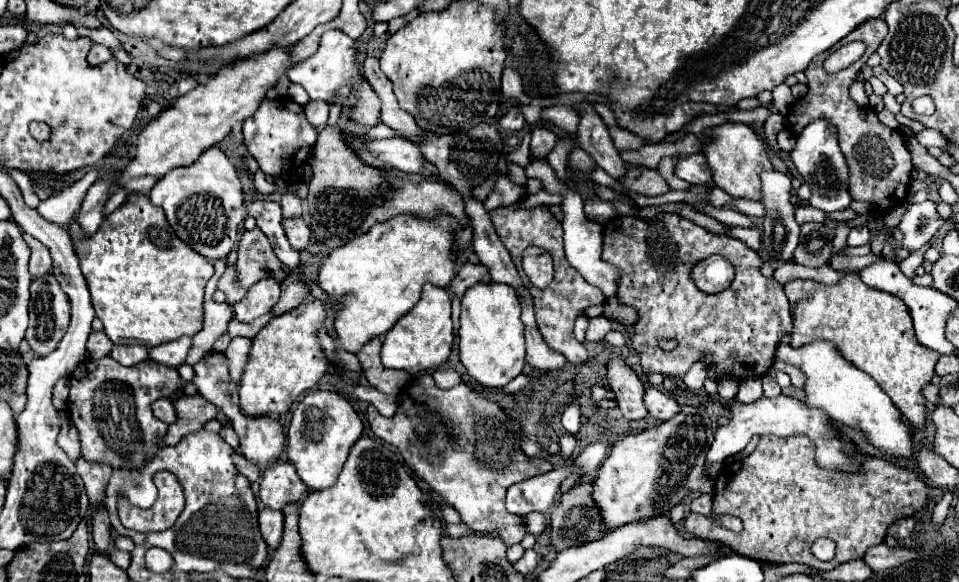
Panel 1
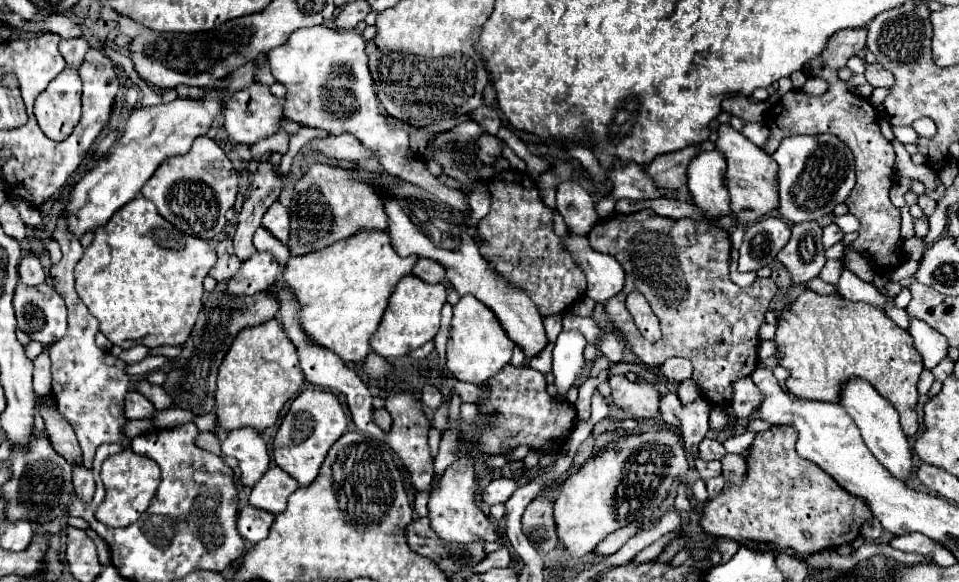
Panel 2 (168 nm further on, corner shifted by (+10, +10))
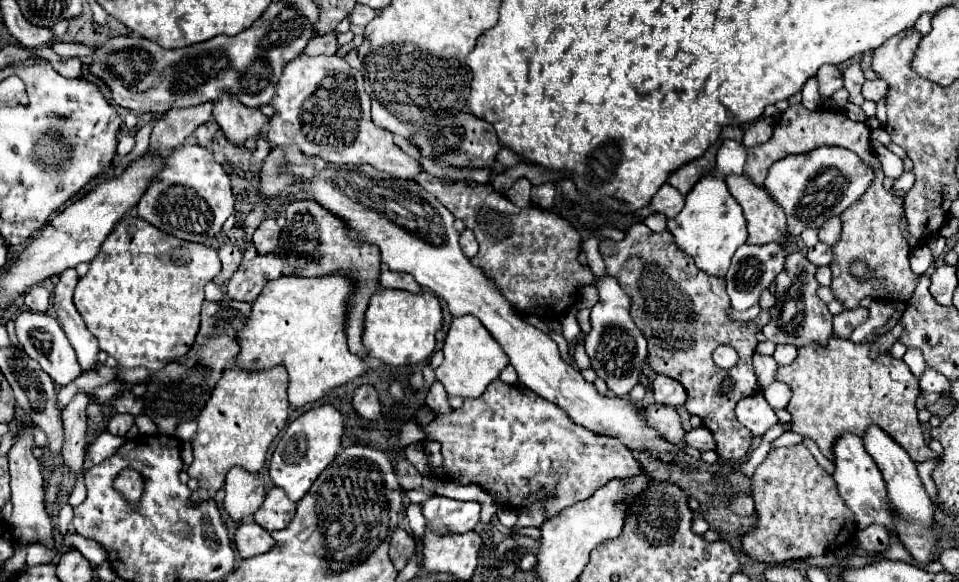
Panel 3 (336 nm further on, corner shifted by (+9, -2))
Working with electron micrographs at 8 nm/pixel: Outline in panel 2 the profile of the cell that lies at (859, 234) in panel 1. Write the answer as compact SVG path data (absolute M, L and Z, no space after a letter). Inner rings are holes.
M830 224L830 226L826 226L826 228L824 228L822 244L824 244L824 248L830 248L830 246L834 246L836 242L840 242L842 238L844 238L844 232L842 232L836 224Z

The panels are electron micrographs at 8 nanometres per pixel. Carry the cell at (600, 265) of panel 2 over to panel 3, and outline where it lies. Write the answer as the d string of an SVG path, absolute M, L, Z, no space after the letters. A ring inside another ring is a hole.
M605 276L597 282L599 302L591 310L591 332L585 336L585 350L591 360L591 368L605 380L615 396L627 396L641 380L643 366L647 362L647 340L637 324L631 320L631 298L619 288L617 280Z

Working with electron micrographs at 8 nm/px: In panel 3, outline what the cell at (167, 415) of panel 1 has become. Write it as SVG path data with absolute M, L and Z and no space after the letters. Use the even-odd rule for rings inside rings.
M115 414L115 416L109 420L107 426L109 426L107 430L109 430L113 436L125 436L125 434L129 432L129 428L133 426L133 416L129 416L129 414Z

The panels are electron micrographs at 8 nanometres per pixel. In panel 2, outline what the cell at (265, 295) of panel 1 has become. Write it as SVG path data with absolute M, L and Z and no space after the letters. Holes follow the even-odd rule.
M258 252L240 266L236 276L228 280L228 292L230 296L254 296L270 288L278 274L278 262L270 254Z

